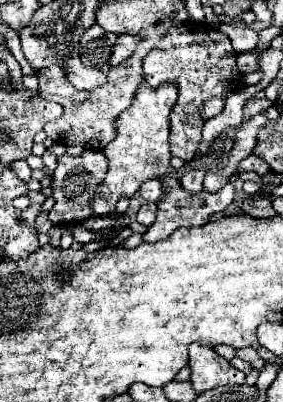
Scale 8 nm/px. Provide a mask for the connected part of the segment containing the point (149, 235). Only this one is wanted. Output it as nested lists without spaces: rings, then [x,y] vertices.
[[[173,176],[173,178],[165,178],[163,180],[163,186],[167,186],[167,198],[157,206],[157,220],[147,228],[147,232],[143,234],[143,242],[159,242],[159,240],[165,240],[169,238],[177,228],[199,228],[199,226],[205,226],[209,222],[209,218],[213,214],[219,214],[223,212],[231,202],[233,202],[233,186],[231,184],[225,184],[225,188],[217,194],[209,194],[209,192],[199,192],[195,196],[187,194],[179,180]]]

